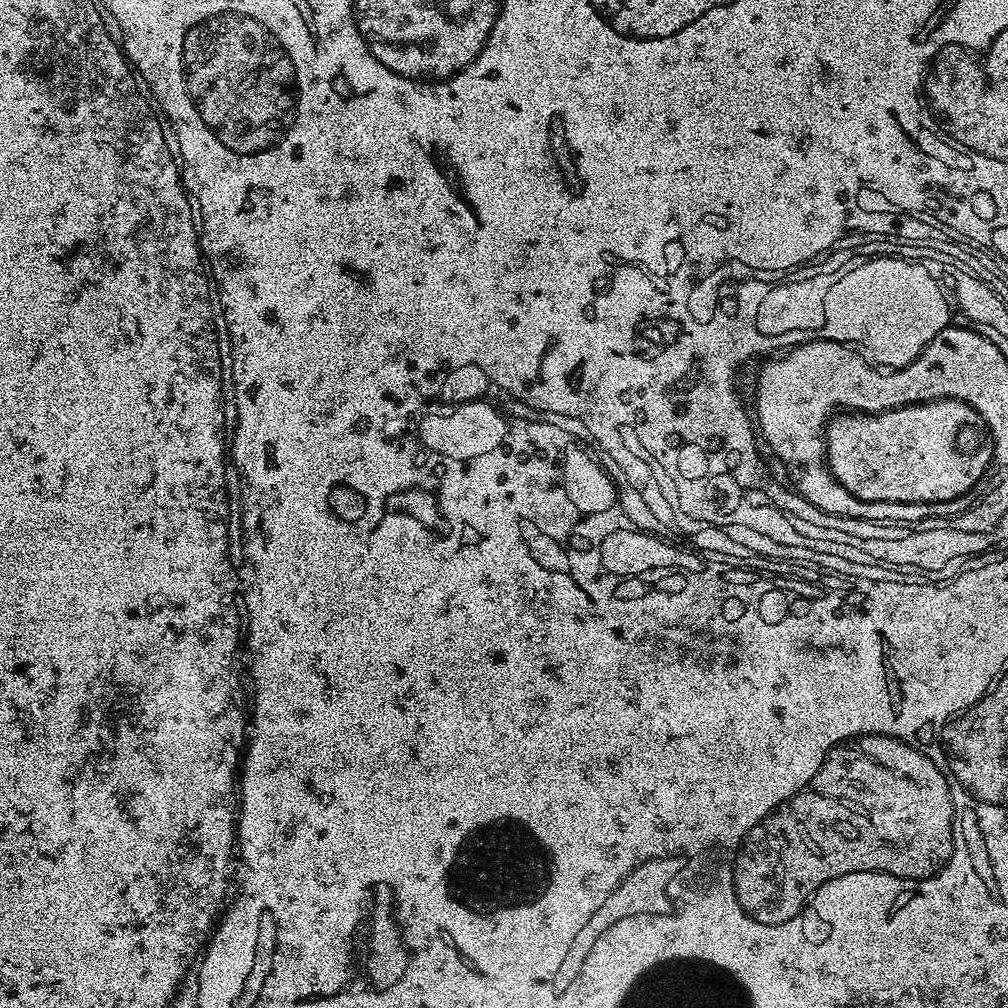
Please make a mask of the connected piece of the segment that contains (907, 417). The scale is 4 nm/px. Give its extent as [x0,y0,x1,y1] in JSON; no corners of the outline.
[824,400,992,500]

